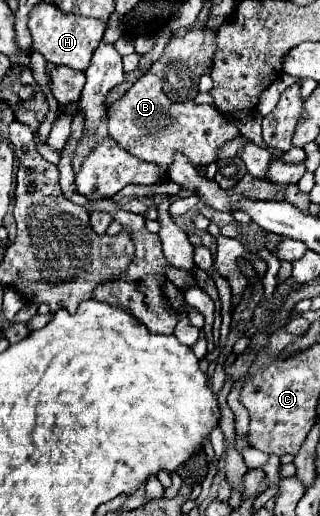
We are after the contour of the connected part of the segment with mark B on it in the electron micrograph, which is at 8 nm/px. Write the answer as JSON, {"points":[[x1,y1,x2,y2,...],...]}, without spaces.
{"points":[[151,72,141,76,127,90,125,96,121,96,117,102,109,106,107,118,109,118,109,136,115,138,119,148,127,150,129,154,145,162,157,164,161,174,167,174,175,152,185,154,195,168,201,168,215,162,217,150,225,142,239,136,237,126,225,120,213,106,195,104,193,100,171,102,163,94,159,78,155,78,155,74]]}

